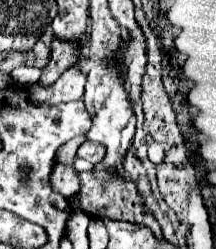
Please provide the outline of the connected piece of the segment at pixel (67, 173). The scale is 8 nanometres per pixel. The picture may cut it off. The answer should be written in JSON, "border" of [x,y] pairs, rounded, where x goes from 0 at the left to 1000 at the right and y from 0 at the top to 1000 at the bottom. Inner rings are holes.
{"border":[[[269,655],[250,695],[241,695],[241,735],[250,735],[250,759],[287,783],[343,783],[361,759],[370,759],[370,711],[343,679],[343,655]]]}

